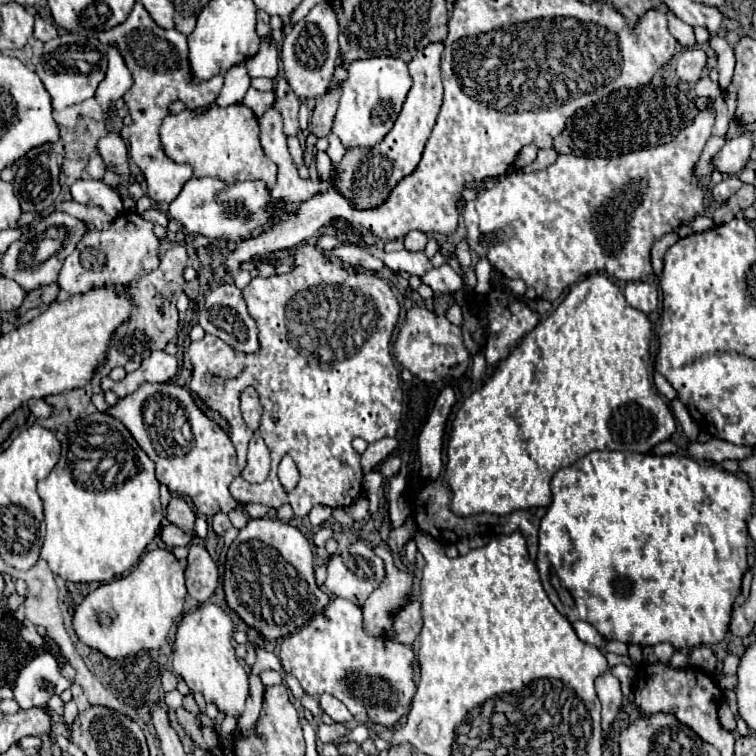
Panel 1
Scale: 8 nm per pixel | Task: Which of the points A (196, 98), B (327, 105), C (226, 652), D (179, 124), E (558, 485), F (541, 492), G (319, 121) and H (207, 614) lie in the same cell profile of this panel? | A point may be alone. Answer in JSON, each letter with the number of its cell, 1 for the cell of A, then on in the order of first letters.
{"A":1,"B":2,"C":3,"D":4,"E":5,"F":6,"G":2,"H":3}

